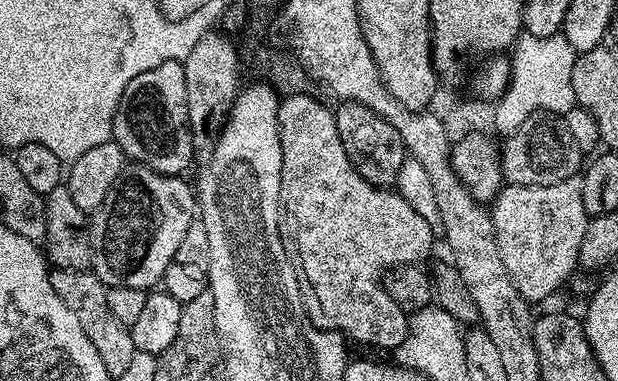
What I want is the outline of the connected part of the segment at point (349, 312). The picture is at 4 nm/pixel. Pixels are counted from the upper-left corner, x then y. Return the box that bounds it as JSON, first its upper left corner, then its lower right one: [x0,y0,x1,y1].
[277,93,435,349]

